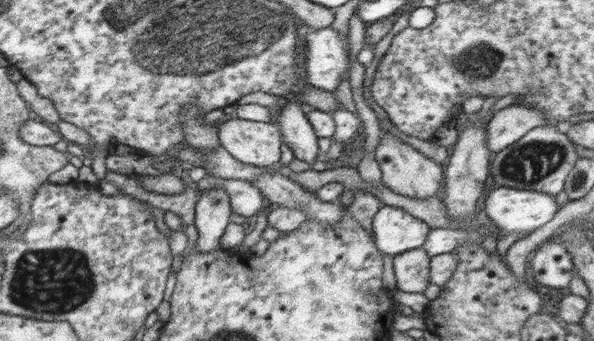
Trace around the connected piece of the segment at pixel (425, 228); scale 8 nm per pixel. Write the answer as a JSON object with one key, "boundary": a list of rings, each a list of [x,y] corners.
{"boundary":[[[383,205],[374,216],[373,229],[376,246],[386,255],[422,248],[430,227],[404,209]]]}

